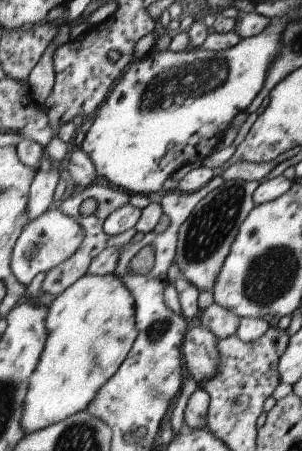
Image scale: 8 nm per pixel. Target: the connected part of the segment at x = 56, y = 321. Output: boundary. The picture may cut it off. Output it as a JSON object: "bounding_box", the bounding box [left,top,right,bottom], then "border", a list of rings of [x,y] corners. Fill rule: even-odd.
{"bounding_box":[20,272,137,435],"border":[[[85,272],[47,308],[46,342],[28,379],[20,426],[24,435],[85,410],[95,392],[117,371],[137,335],[132,293],[115,274]]]}

